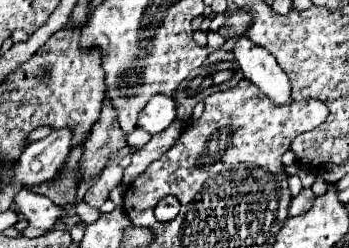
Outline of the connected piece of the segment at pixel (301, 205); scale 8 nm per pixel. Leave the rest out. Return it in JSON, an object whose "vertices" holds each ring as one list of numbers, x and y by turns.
{"vertices":[[303,189,297,197,293,197,293,199,291,199,289,215,291,215,291,217,295,217,295,215,301,215,301,213,309,211,309,207,313,205,313,199,315,199,313,191,311,191,311,189]]}

